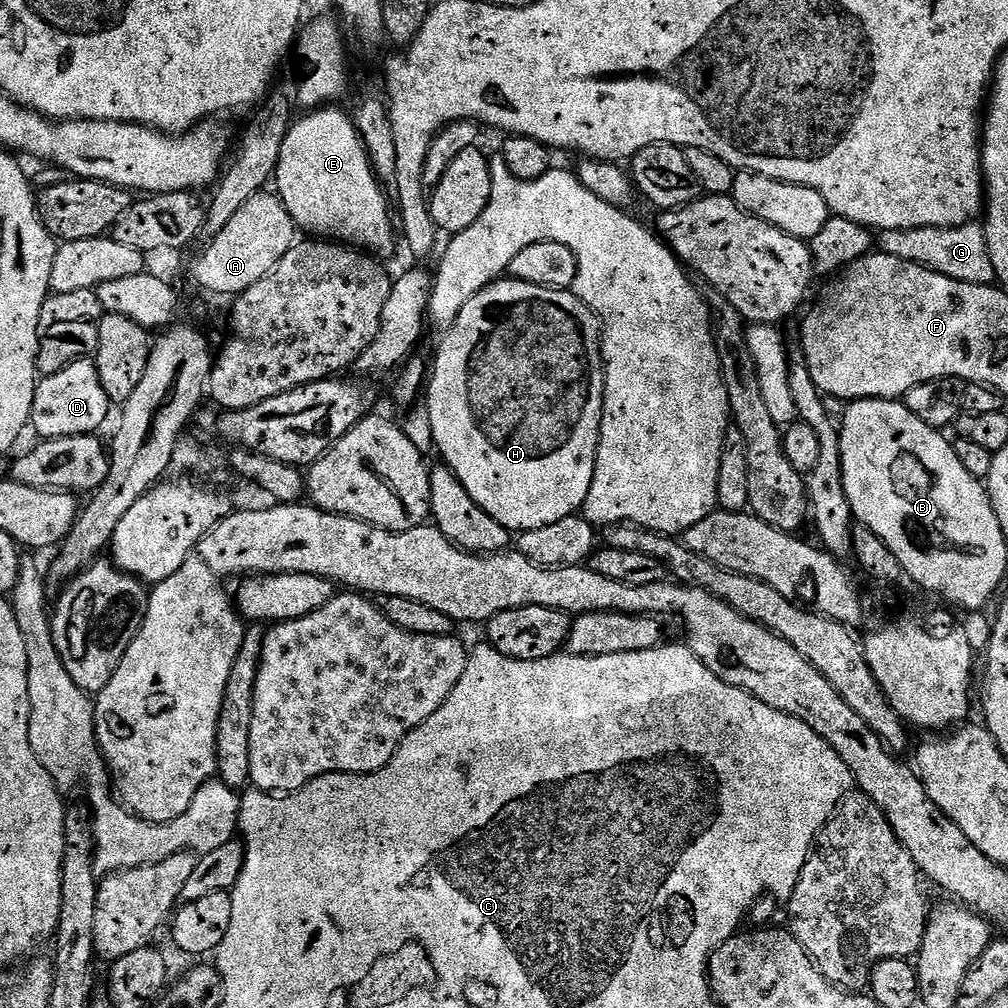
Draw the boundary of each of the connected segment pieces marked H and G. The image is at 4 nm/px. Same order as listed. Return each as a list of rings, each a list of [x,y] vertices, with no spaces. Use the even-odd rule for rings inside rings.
[[[501,278],[486,286],[466,306],[462,314],[453,322],[452,327],[443,333],[444,341],[436,352],[436,361],[430,364],[430,379],[426,384],[428,401],[428,421],[432,427],[432,443],[435,451],[440,451],[439,459],[448,465],[448,469],[466,486],[470,498],[494,518],[509,533],[519,534],[526,530],[538,530],[538,526],[550,526],[562,522],[562,518],[577,515],[590,494],[594,482],[596,455],[600,441],[600,423],[604,409],[604,353],[602,351],[602,329],[596,315],[576,296],[575,291],[560,290],[555,293],[556,300],[527,300],[524,295],[530,292],[529,285]]]
[[[978,224],[952,228],[918,227],[914,230],[884,231],[879,235],[878,246],[888,256],[902,258],[903,261],[914,261],[956,281],[970,282],[971,285],[993,285],[996,280],[985,232]]]

